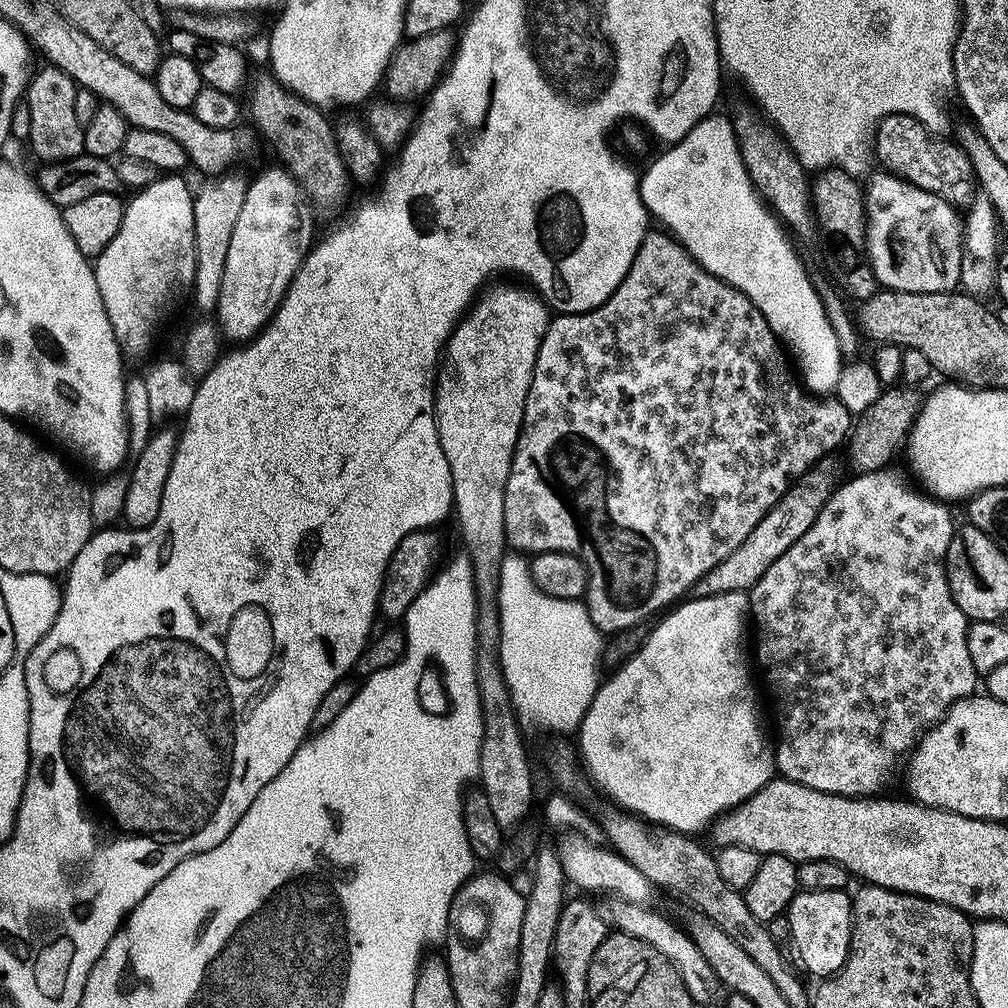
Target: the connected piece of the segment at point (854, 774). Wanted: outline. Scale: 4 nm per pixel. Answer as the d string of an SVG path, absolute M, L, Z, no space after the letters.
M880 468L876 472L862 472L853 475L853 480L848 480L839 485L833 492L825 505L822 506L821 512L814 519L814 524L803 534L777 561L760 578L750 589L750 620L754 625L756 623L756 656L754 652L754 660L760 663L760 672L764 675L764 684L768 687L768 692L772 695L772 708L776 711L776 732L780 735L780 741L774 744L774 768L783 779L790 782L798 782L802 786L810 786L814 790L822 790L823 792L833 792L839 796L866 796L875 797L888 783L892 780L892 771L896 768L896 763L903 761L905 757L911 753L912 749L920 742L921 736L937 724L950 710L950 706L954 706L954 702L958 702L962 698L973 695L978 688L978 673L974 662L970 662L970 649L966 646L966 638L968 637L969 618L965 616L959 608L957 602L951 596L951 588L948 585L947 566L945 560L947 551L950 548L951 538L954 535L954 525L952 526L952 516L948 513L949 505L941 502L934 496L928 495L923 490L918 490L915 483L907 484L904 476L900 472L892 472L888 468Z

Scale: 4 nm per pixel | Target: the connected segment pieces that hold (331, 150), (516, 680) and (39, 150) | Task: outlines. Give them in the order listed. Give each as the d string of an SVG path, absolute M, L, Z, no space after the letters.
M265 74L252 84L252 116L266 139L272 143L289 172L296 177L313 209L336 212L348 196L350 177L336 148L333 121L328 121L315 104L306 102L288 88L283 88L275 76Z
M508 554L500 563L500 593L496 596L496 603L500 605L500 640L499 640L499 662L500 669L504 674L505 685L511 696L511 704L515 711L521 729L533 728L536 732L564 732L567 728L575 729L582 722L582 718L588 713L590 702L594 698L596 689L601 683L600 656L602 660L602 634L590 622L590 614L587 607L580 600L563 600L562 598L550 598L542 589L532 581L532 570L529 561L520 554Z
M45 66L29 79L26 103L30 110L30 134L27 143L40 162L62 161L81 156L84 151L84 126L79 125L74 111L78 85L60 68Z

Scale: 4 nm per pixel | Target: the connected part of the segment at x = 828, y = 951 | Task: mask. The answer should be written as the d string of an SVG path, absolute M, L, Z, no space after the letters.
M816 888L813 892L797 891L787 910L795 955L815 978L834 976L846 962L852 941L852 896L836 888Z

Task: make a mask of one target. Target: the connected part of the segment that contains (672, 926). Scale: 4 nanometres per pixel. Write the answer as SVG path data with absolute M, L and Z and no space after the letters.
M608 898L608 901L602 904L602 911L605 920L615 931L624 932L634 940L646 942L667 958L678 970L682 982L690 990L692 999L697 1005L710 1003L715 998L716 991L721 991L722 988L720 979L714 974L710 962L702 958L702 950L698 950L691 935L681 925L680 929L674 921L667 920L662 913L648 907L647 903L635 904L627 898Z

